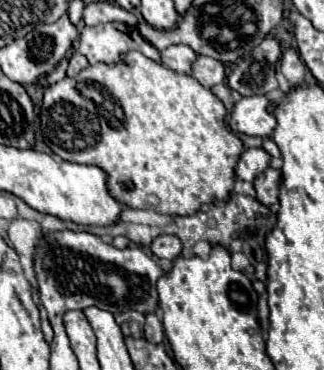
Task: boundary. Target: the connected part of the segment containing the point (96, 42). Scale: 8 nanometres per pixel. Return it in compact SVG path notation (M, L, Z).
M108 22L98 26L84 26L84 30L80 32L78 52L82 52L90 64L114 64L118 56L128 50L140 50L144 56L160 62L158 50L150 42L146 42L134 26Z

